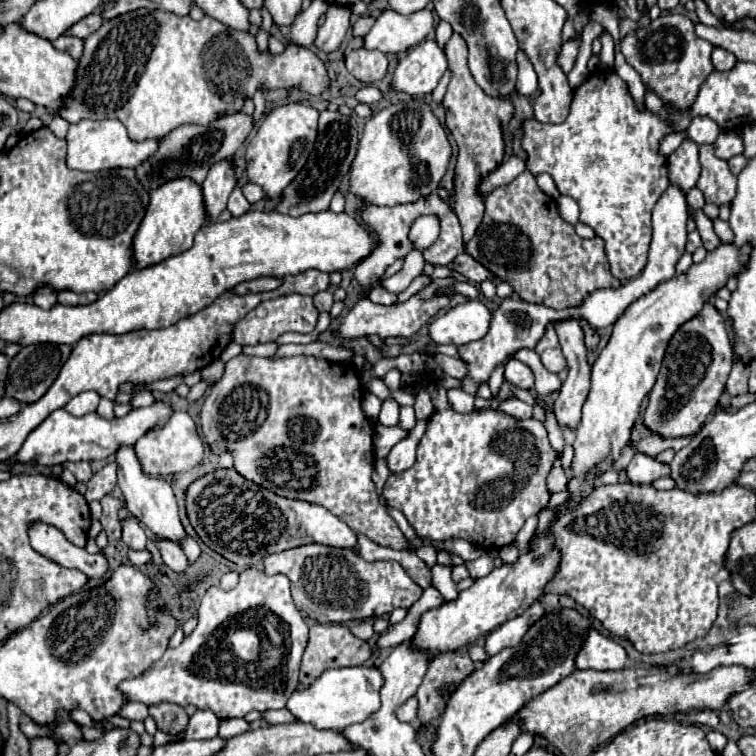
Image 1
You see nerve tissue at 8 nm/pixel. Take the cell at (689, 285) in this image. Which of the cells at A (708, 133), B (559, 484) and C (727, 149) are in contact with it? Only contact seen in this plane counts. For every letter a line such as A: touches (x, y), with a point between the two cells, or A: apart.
A: apart
B: touches (569, 480)
C: apart

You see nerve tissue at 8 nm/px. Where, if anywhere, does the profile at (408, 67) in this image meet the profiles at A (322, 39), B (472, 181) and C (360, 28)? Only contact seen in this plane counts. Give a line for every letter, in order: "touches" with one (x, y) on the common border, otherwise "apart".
A: apart
B: touches (445, 57)
C: apart

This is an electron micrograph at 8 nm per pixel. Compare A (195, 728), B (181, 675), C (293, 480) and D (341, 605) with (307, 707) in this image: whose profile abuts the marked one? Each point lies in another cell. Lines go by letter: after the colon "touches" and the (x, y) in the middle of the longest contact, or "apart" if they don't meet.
A: apart
B: touches (290, 696)
C: apart
D: apart

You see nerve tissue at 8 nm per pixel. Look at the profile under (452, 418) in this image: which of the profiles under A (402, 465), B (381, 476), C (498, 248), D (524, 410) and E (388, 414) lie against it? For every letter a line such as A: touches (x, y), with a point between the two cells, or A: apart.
A: touches (416, 450)
B: touches (384, 484)
C: apart
D: touches (511, 416)
E: apart

